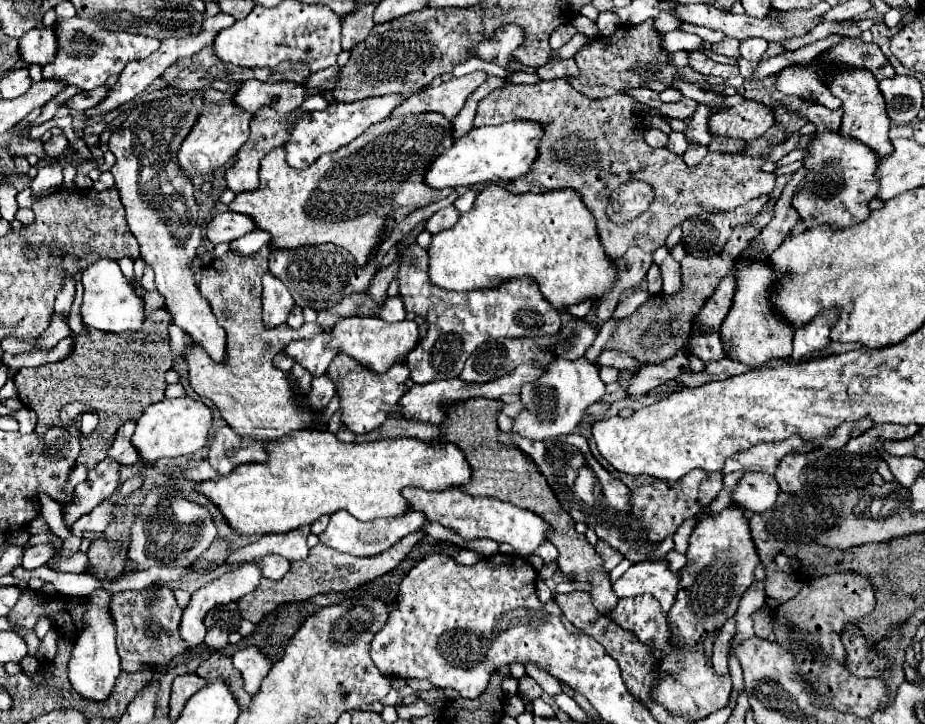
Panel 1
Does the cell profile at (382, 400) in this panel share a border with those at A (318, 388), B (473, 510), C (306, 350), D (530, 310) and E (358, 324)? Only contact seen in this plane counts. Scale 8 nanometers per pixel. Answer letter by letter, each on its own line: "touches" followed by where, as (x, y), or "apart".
A: touches (334, 381)
B: apart
C: touches (331, 362)
D: touches (409, 369)
E: touches (365, 365)

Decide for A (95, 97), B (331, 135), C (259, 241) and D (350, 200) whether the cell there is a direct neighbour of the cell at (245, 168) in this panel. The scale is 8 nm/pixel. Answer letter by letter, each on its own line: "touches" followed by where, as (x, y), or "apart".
A: apart
B: touches (294, 126)
C: apart
D: touches (259, 171)

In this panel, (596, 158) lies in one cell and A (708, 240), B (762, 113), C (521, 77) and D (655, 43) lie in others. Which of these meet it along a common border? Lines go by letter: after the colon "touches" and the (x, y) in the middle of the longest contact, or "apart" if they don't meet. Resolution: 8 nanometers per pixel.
A: touches (725, 210)
B: touches (762, 134)
C: touches (524, 84)
D: touches (589, 96)

